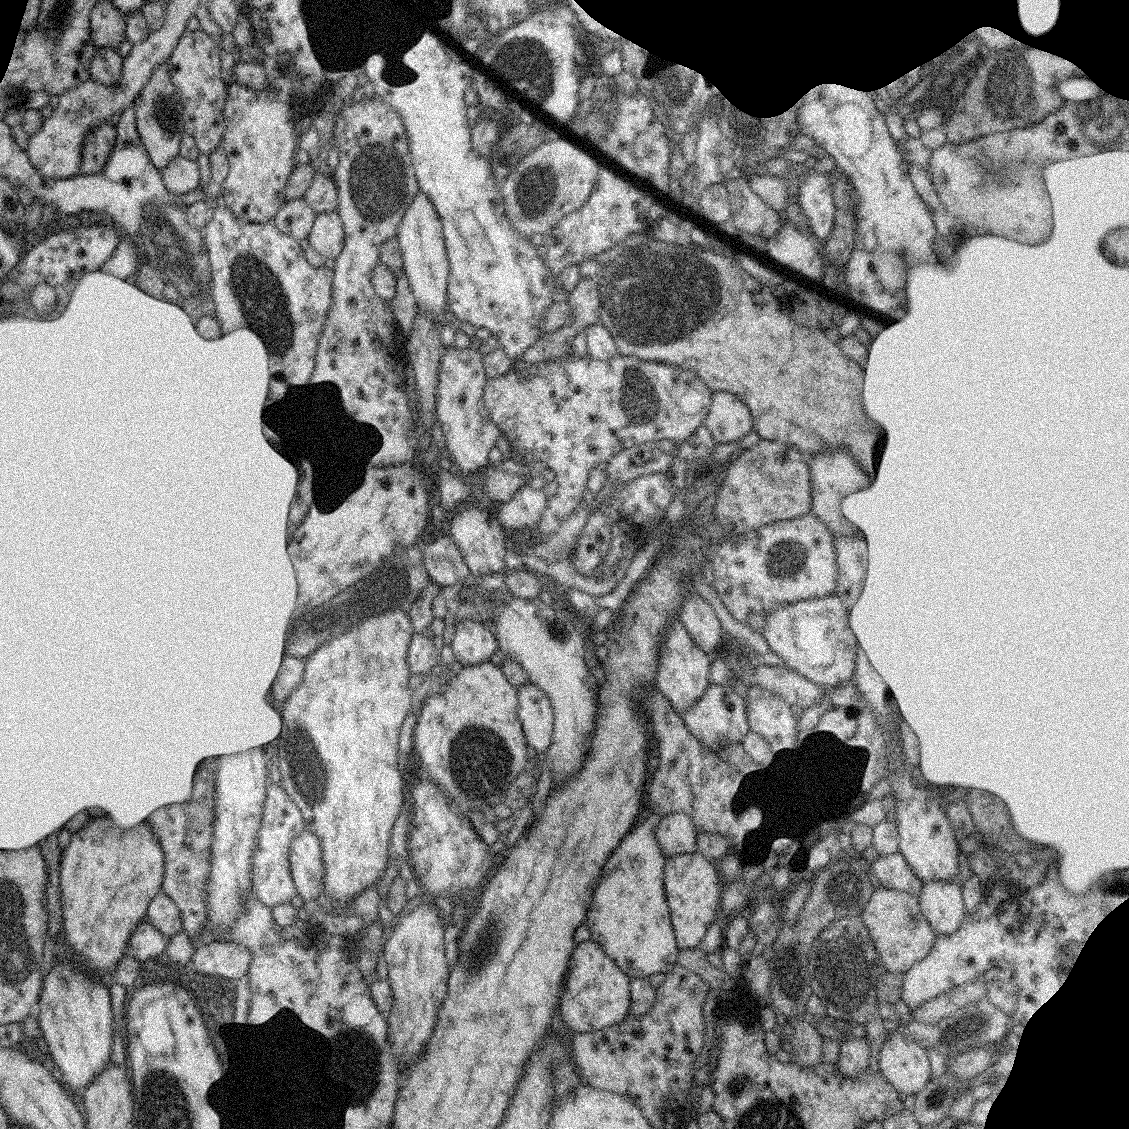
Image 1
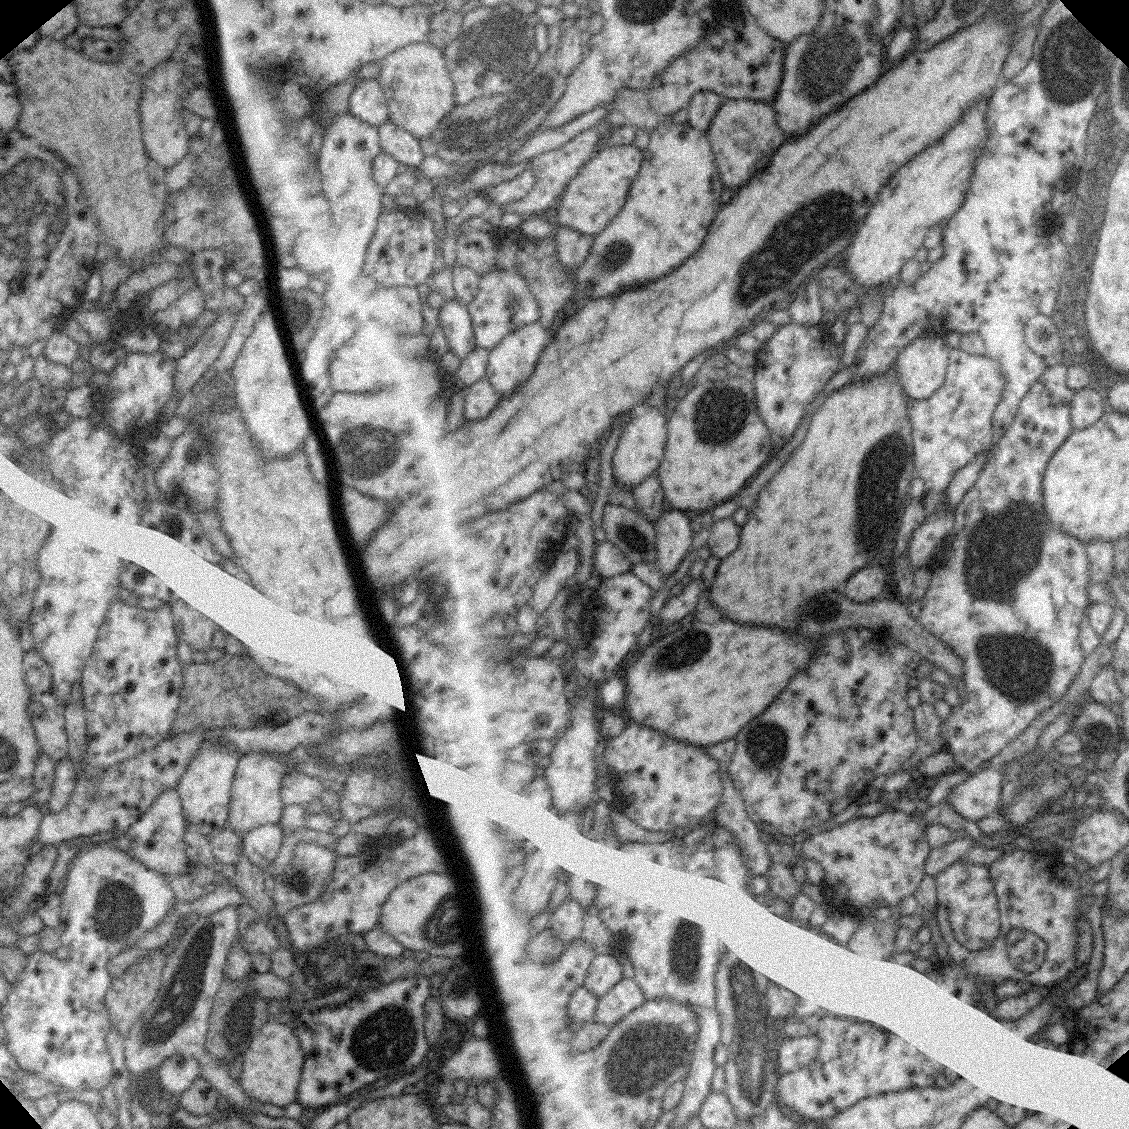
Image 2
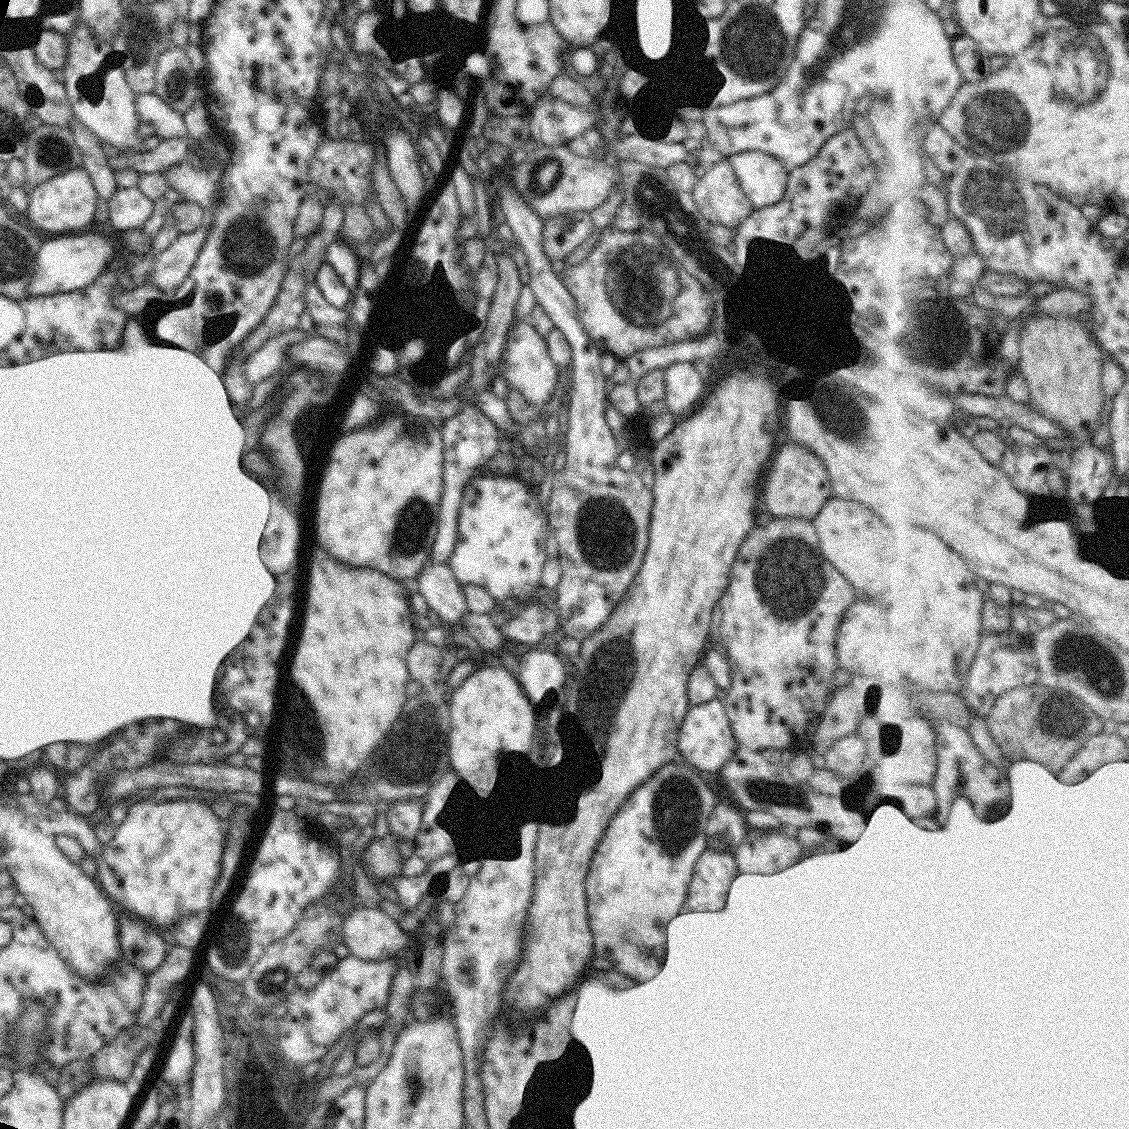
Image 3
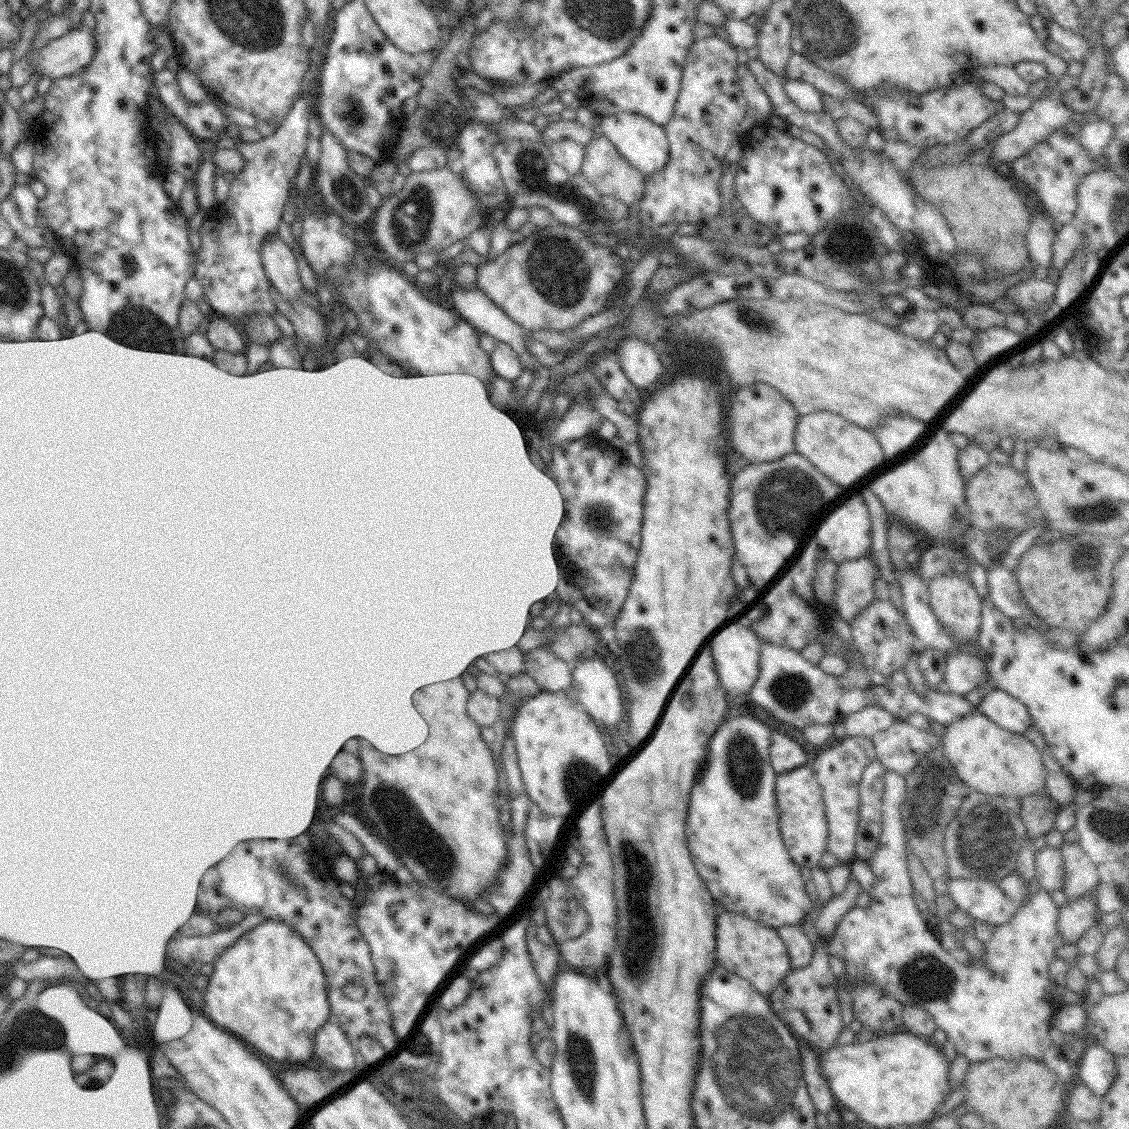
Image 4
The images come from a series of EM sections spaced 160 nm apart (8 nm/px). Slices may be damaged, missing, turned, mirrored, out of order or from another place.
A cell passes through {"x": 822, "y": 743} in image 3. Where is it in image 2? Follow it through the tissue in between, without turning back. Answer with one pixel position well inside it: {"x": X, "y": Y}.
{"x": 397, "y": 304}

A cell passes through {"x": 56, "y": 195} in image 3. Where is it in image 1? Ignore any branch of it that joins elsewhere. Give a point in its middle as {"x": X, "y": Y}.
{"x": 56, "y": 151}

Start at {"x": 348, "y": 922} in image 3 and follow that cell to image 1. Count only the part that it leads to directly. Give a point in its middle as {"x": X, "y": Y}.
{"x": 307, "y": 868}

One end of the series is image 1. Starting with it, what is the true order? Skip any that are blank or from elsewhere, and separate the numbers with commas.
1, 2, 4, 3

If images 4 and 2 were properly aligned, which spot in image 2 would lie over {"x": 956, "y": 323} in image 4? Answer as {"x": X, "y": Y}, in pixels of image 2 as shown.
{"x": 143, "y": 436}

